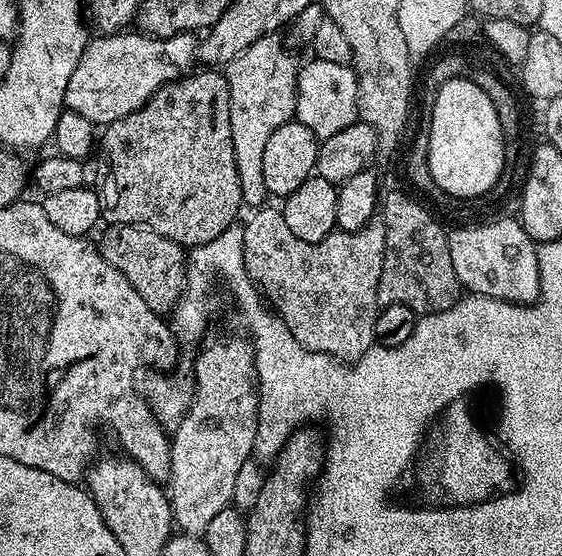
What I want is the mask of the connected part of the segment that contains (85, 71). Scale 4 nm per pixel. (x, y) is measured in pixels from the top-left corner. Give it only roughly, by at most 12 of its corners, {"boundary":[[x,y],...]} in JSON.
{"boundary":[[98,34],[65,107],[93,126],[195,67],[199,37]]}

